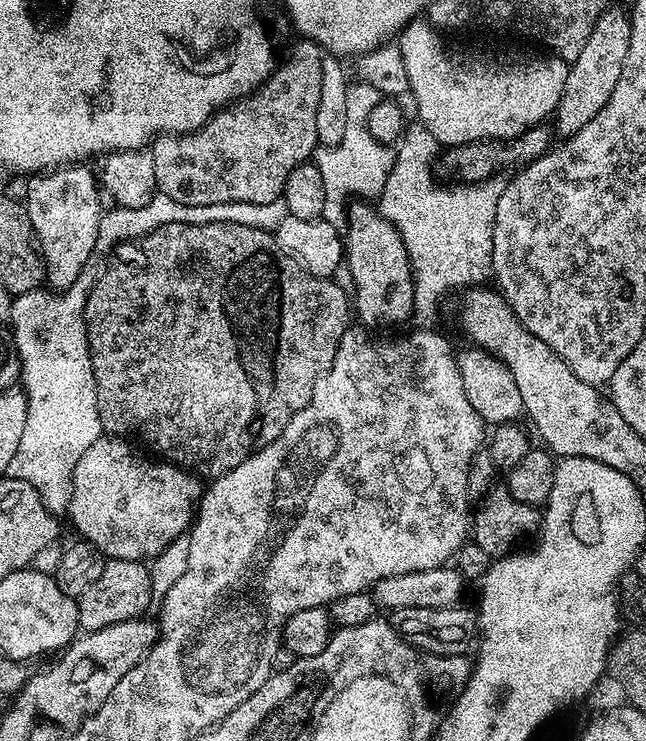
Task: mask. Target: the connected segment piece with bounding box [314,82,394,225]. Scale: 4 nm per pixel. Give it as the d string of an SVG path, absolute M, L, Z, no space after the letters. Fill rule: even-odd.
M361 82L349 83L346 94L346 134L338 146L321 147L315 153L314 163L322 174L322 186L326 186L323 219L332 224L339 225L345 219L346 205L353 198L364 202L375 201L386 186L394 152L389 145L376 140L368 129L368 114L381 100L382 95L373 86Z

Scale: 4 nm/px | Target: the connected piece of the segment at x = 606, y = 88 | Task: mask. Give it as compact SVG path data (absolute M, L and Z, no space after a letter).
M619 6L607 8L594 22L594 30L590 30L590 38L586 38L586 46L582 46L582 54L571 61L566 86L562 90L562 98L554 113L556 120L555 135L567 138L578 134L586 122L594 119L594 114L610 102L610 94L614 94L614 86L618 86L618 78L622 78L622 62L626 58L626 50L630 50L630 16Z

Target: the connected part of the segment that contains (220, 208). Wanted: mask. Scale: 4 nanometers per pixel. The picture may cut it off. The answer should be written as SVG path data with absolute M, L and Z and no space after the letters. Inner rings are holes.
M156 195L146 206L134 206L133 208L122 208L112 206L100 217L100 238L98 241L101 249L115 249L116 245L143 236L146 232L153 232L167 224L209 224L210 222L222 222L223 224L238 224L250 226L254 229L273 231L288 215L288 208L283 199L268 203L242 203L215 204L214 206L186 206L182 202L174 202L169 196Z

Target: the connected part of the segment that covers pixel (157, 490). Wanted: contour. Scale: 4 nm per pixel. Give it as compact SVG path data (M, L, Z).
M108 434L96 440L94 446L90 446L90 450L78 458L66 516L80 531L79 539L94 545L105 557L152 562L191 529L202 495L202 484L191 471L171 462L155 464L152 460L143 460L128 444L131 443L127 439Z

